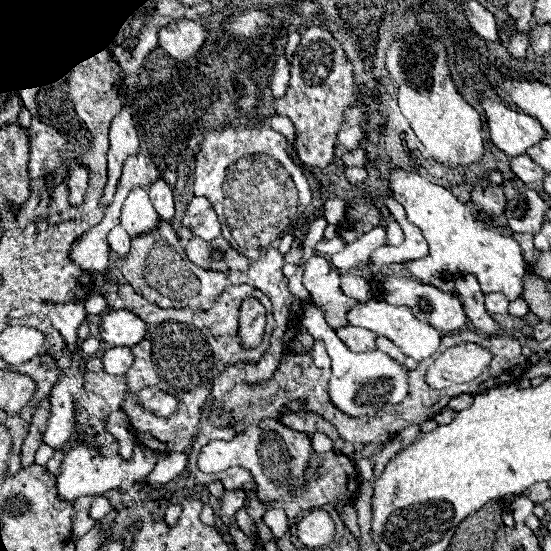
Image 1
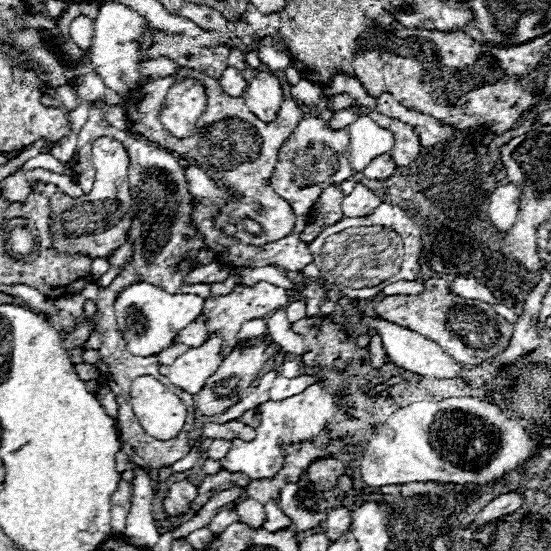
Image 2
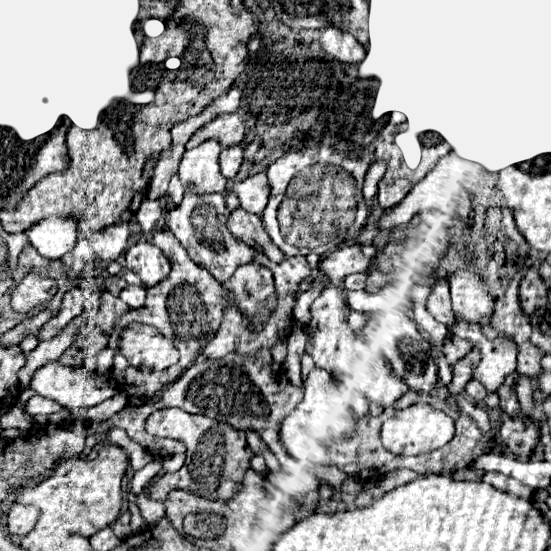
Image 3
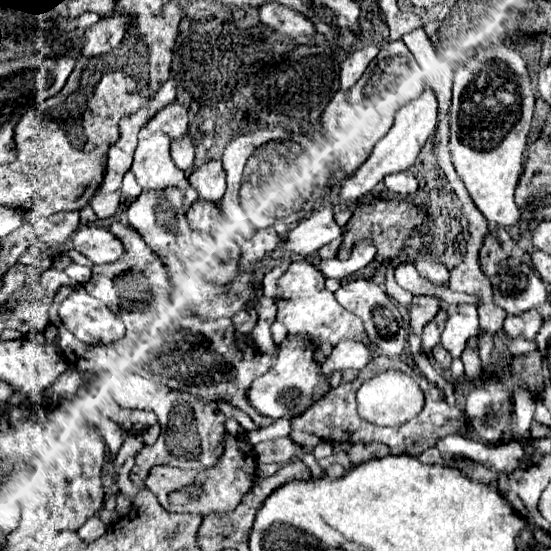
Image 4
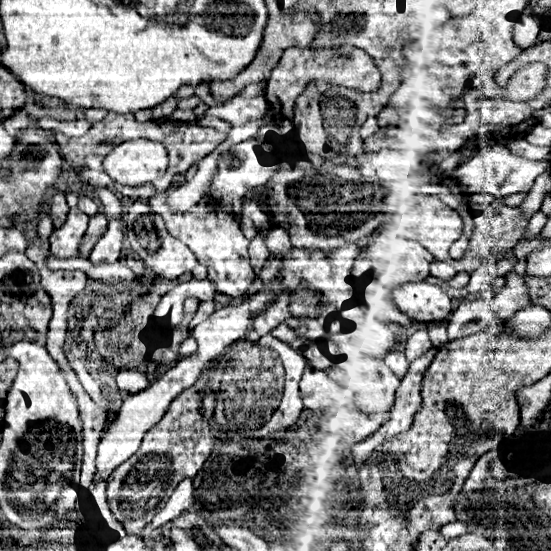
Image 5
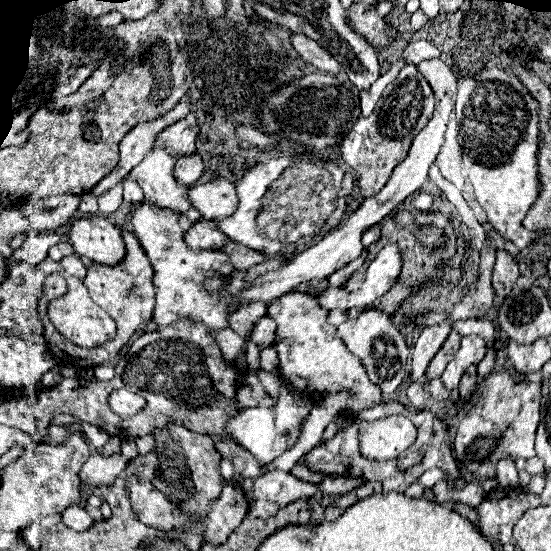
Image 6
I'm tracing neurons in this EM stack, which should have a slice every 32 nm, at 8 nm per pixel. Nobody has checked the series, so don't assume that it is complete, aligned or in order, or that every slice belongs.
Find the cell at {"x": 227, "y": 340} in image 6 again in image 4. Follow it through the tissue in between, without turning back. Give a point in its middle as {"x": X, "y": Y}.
{"x": 245, "y": 321}

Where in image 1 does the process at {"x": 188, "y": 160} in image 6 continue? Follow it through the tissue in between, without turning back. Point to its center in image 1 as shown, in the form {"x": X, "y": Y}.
{"x": 162, "y": 198}

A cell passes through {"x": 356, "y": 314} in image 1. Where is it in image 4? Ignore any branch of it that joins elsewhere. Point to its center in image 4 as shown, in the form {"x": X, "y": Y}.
{"x": 349, "y": 354}

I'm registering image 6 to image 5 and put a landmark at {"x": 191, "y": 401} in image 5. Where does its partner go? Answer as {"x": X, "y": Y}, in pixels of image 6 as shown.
{"x": 369, "y": 183}

